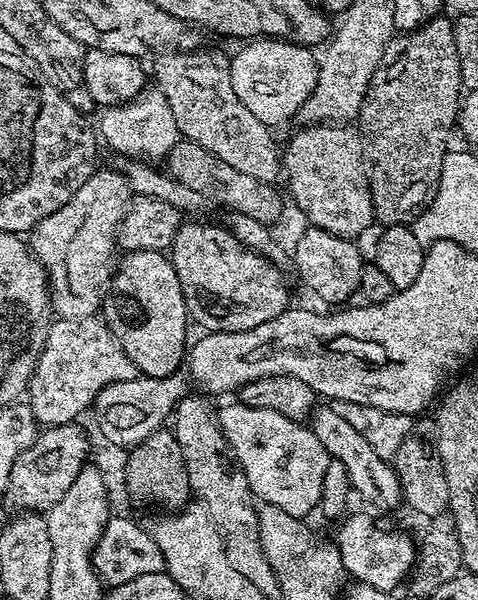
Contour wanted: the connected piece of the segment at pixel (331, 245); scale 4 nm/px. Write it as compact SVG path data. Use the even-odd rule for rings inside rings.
M308 226L295 243L295 271L299 279L323 303L343 305L347 298L359 290L361 269L365 256L359 252L358 242L342 239L320 227ZM344 302L344 303L343 303Z

